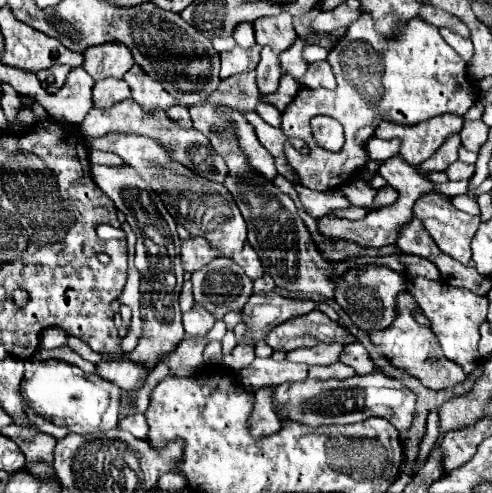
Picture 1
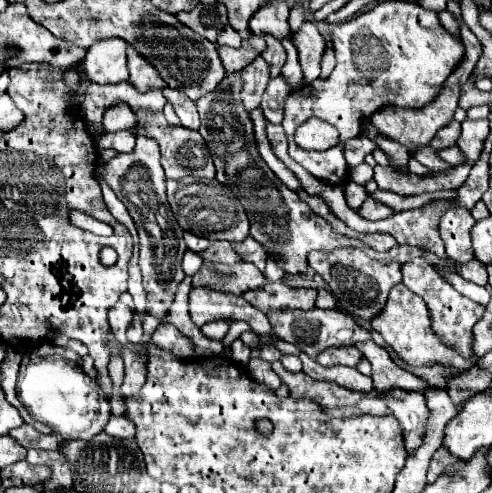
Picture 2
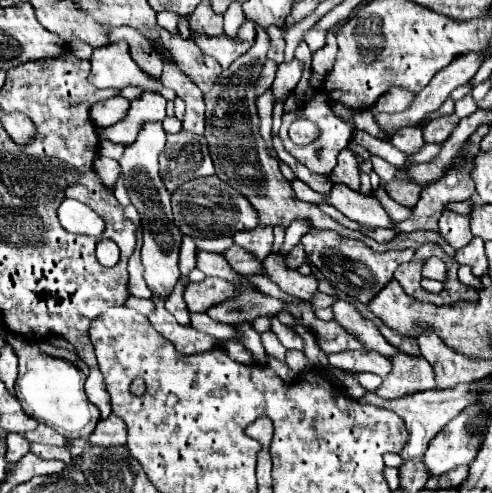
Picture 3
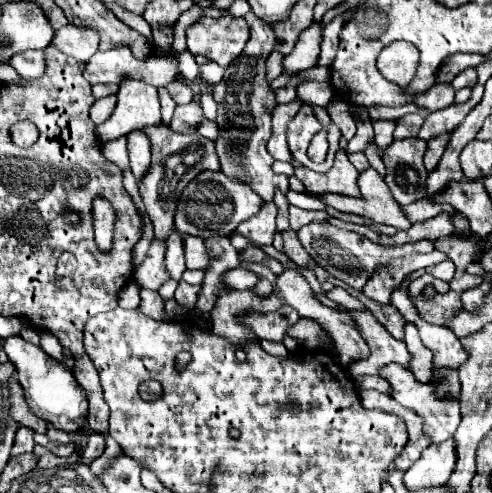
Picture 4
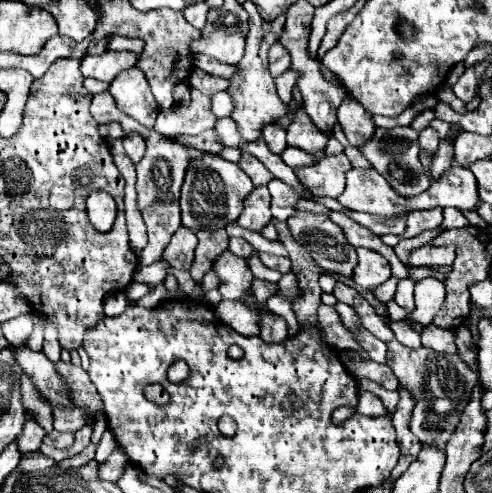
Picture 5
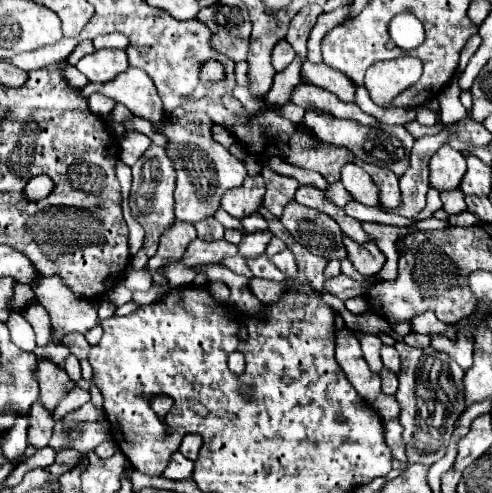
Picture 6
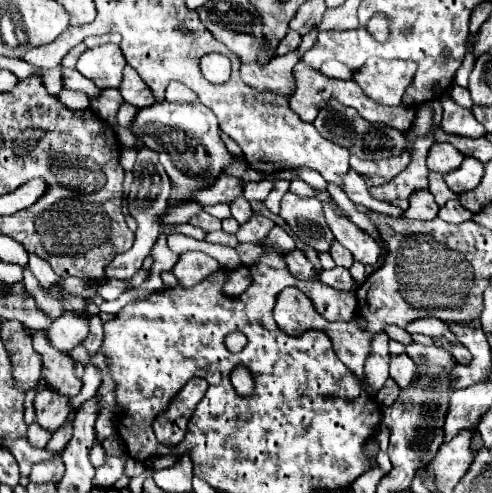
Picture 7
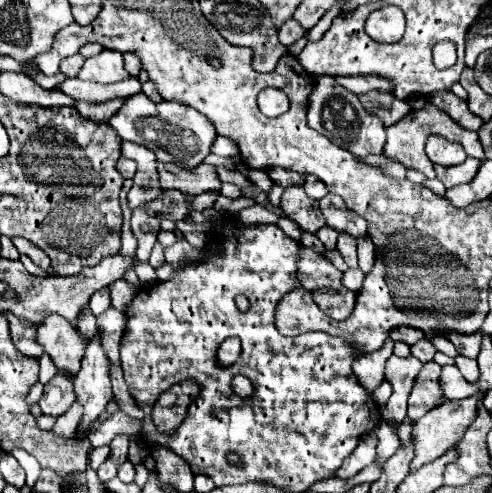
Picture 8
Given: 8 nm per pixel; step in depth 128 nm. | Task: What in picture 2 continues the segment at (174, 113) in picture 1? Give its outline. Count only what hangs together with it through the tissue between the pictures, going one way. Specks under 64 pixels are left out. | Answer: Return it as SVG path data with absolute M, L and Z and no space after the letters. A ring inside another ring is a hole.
M164 86L164 96L174 106L174 112L178 114L182 126L190 130L200 128L200 116L198 116L198 108L194 100L190 100L180 88L170 88L170 86Z

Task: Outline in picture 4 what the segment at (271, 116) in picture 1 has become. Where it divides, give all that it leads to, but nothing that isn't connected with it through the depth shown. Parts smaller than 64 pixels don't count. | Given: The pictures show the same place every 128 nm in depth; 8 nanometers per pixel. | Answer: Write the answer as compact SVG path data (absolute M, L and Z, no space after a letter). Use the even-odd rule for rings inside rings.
M314 22L300 34L300 40L296 42L294 50L284 58L284 68L288 72L298 72L314 66L318 62L320 42L322 42L322 22Z

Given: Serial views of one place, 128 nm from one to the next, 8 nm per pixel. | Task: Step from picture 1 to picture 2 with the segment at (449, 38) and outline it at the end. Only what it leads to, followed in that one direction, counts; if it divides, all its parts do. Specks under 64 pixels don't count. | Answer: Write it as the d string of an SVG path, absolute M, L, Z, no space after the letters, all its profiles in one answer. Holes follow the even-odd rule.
M442 10L442 12L438 12L438 18L440 18L440 22L442 22L442 26L450 32L454 37L459 38L459 22L448 12L448 10Z

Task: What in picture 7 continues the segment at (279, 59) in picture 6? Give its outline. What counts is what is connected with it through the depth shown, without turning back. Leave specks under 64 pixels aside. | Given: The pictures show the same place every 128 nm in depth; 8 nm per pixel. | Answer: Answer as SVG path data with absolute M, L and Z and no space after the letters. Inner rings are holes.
M290 30L290 32L280 40L280 44L278 44L278 48L276 48L276 54L286 54L286 52L298 48L298 44L300 44L300 34L294 32L294 30Z

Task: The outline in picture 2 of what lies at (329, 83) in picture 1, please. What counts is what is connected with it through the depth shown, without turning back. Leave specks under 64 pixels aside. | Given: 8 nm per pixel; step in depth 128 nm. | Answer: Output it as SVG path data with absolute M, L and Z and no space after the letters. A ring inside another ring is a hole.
M328 48L328 50L324 52L324 58L322 58L322 74L320 74L320 78L328 78L328 76L330 76L330 72L334 70L334 66L336 66L334 50L332 50L332 48Z

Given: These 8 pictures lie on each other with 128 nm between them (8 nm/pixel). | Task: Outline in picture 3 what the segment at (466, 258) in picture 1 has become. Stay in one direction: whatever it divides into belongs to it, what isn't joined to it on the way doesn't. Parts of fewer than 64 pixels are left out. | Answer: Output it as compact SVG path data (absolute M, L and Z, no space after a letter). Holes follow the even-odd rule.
M444 210L442 218L440 218L440 234L446 238L446 242L454 250L466 246L472 240L470 218L462 216L462 214L454 214L450 210Z

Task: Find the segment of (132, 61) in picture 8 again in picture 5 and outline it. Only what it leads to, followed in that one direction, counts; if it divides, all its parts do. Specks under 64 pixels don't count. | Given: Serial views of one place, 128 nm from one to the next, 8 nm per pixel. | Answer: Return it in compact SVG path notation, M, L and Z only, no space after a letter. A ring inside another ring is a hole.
M130 68L120 72L112 82L108 92L114 96L118 108L144 124L146 128L154 126L156 114L159 113L159 106L156 104L156 98L150 92L150 84L140 72L140 68ZM202 152L200 158L190 160L182 184L182 224L190 230L216 230L224 228L226 222L234 222L240 214L240 204L248 192L252 192L252 180L238 168L236 162L224 160L220 154Z

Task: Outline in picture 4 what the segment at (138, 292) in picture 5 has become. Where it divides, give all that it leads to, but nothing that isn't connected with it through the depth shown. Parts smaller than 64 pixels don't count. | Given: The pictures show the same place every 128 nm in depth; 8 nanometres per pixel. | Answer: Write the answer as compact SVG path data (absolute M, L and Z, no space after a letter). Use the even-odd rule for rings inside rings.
M152 240L146 260L138 266L138 270L134 274L134 280L140 288L158 290L168 280L168 274L164 270L164 250L166 250L166 242L156 244L156 240Z

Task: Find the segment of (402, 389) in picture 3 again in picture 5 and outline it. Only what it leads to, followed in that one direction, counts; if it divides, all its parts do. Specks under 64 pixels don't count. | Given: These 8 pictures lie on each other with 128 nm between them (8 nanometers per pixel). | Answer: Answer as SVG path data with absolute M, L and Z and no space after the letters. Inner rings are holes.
M400 320L400 322L392 322L390 330L396 334L396 340L402 342L408 348L418 348L420 346L420 336L408 326L408 322Z

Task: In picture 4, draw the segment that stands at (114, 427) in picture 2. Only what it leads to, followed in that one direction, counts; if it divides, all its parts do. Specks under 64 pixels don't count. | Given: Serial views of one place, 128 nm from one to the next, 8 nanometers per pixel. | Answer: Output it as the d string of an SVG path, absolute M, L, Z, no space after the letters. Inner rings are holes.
M94 432L94 434L90 434L90 438L88 438L88 444L86 444L80 460L82 460L84 464L88 464L88 462L92 462L94 458L98 458L102 452L104 452L104 436Z

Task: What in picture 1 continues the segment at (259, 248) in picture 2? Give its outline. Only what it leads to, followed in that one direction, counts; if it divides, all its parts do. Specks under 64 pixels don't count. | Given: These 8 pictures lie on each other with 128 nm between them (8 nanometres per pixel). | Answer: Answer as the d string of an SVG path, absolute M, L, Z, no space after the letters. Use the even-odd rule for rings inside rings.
M246 242L244 248L242 248L236 256L232 256L232 258L244 268L244 272L246 272L252 280L256 280L256 278L260 278L260 276L264 274L264 266L262 266L258 254L254 252L254 248L252 248L248 242Z

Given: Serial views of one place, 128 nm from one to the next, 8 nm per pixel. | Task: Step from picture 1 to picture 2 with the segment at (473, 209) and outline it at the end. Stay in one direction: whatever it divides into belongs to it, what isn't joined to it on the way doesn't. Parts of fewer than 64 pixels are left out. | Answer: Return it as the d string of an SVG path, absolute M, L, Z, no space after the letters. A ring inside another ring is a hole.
M378 190L378 192L372 194L374 200L382 202L382 204L386 204L386 206L390 206L390 208L394 208L396 212L420 208L420 206L428 204L430 200L438 200L438 198L444 198L444 196L448 198L448 196L454 196L454 194L452 194L452 192L440 192L440 194L432 194L432 196L428 196L428 194L418 194L418 196L398 196L398 194L386 192L386 190Z

